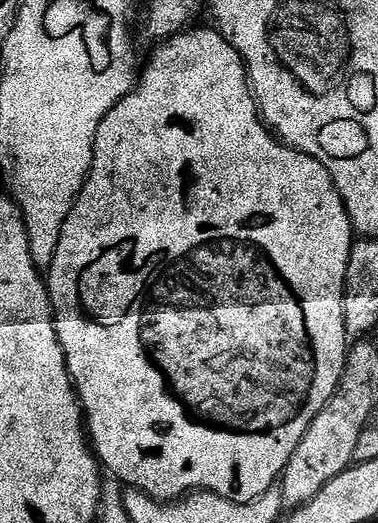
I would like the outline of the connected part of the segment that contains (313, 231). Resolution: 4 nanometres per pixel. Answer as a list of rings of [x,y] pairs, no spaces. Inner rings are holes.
[[[188,28],[181,34],[175,34],[172,38],[160,41],[156,45],[159,47],[152,52],[147,67],[144,70],[142,67],[137,78],[137,85],[131,93],[120,98],[118,104],[101,120],[101,124],[97,128],[93,148],[93,164],[91,171],[87,174],[87,183],[83,186],[83,191],[75,197],[73,208],[61,228],[57,252],[53,256],[53,264],[46,271],[45,281],[47,291],[51,293],[51,308],[55,319],[57,340],[65,354],[65,364],[71,382],[79,394],[79,404],[83,408],[89,445],[94,450],[96,458],[99,459],[102,469],[108,475],[110,475],[109,473],[116,474],[124,482],[122,484],[124,487],[144,490],[152,498],[158,498],[161,502],[174,502],[192,492],[216,494],[234,502],[252,502],[257,500],[257,496],[265,496],[265,492],[269,492],[269,488],[282,479],[283,469],[289,464],[293,452],[297,452],[297,444],[301,444],[309,424],[313,424],[313,420],[327,406],[327,401],[335,395],[343,369],[347,366],[349,335],[345,328],[345,316],[343,315],[343,285],[347,275],[349,252],[353,245],[353,227],[345,204],[341,200],[325,164],[321,164],[313,156],[303,154],[300,150],[295,150],[292,146],[286,146],[284,142],[280,142],[267,123],[263,121],[251,89],[251,80],[247,77],[247,63],[243,61],[237,48],[233,48],[233,44],[229,44],[229,40],[225,40],[225,36],[219,33],[218,29],[195,29]]]

